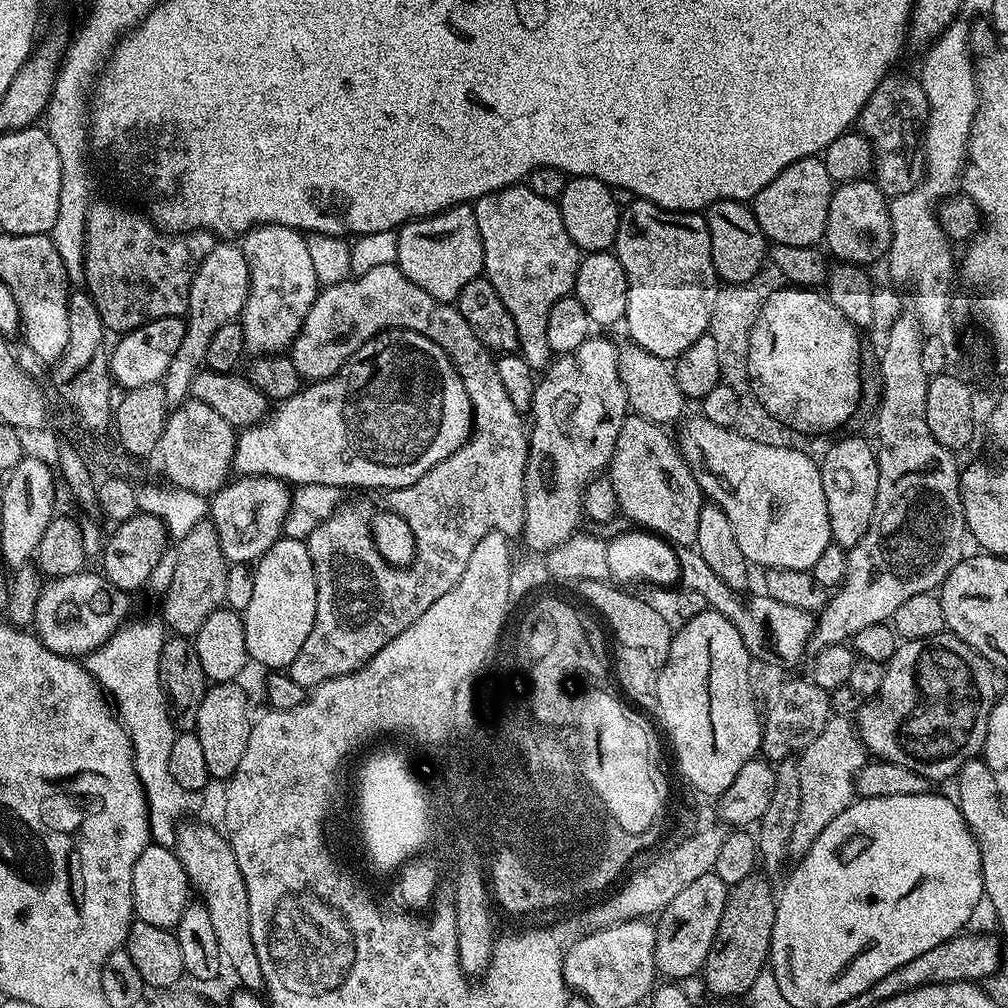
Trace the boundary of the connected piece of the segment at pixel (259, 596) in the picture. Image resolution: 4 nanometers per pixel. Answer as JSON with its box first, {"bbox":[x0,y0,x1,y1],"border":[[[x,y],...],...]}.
{"bbox":[243,538,316,670],"border":[[[281,538],[266,550],[266,554],[255,561],[254,595],[250,598],[250,606],[243,612],[244,629],[246,630],[246,650],[253,661],[265,664],[268,670],[287,670],[290,662],[298,658],[298,650],[302,650],[302,642],[306,642],[310,634],[310,626],[314,626],[314,610],[316,609],[316,579],[314,566],[310,562],[307,543],[303,540]]]}

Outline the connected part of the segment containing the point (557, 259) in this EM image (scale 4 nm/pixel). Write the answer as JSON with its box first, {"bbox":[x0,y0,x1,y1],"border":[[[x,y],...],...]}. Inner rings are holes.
{"bbox":[474,183,582,373],"border":[[[523,183],[486,194],[475,201],[474,207],[484,247],[483,275],[502,298],[502,306],[510,310],[510,318],[514,318],[518,355],[534,373],[543,373],[554,359],[546,331],[550,310],[554,302],[573,295],[582,259],[580,247],[566,234],[559,203],[534,194]]]}

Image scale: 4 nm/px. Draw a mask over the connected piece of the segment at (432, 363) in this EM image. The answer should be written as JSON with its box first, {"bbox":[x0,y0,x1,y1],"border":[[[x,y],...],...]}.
{"bbox":[232,328,472,490],"border":[[[390,328],[387,332],[379,332],[377,336],[367,340],[333,376],[301,387],[300,391],[288,400],[279,401],[259,424],[251,424],[250,427],[243,429],[236,438],[232,472],[240,476],[273,476],[274,479],[283,480],[292,486],[321,484],[322,486],[334,486],[341,490],[347,490],[348,487],[384,488],[383,490],[405,488],[418,482],[418,478],[422,478],[426,470],[450,458],[454,450],[458,450],[467,442],[471,433],[472,403],[466,394],[466,386],[462,386],[462,378],[456,373],[456,367],[450,362],[447,354],[437,344],[430,342],[430,338],[422,334],[405,328]]]}

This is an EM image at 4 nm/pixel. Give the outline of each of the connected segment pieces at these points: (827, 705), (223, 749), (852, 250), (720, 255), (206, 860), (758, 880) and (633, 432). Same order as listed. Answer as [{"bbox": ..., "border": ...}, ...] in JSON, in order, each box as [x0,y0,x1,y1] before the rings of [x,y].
[{"bbox":[760,679,832,764],"border":[[[811,679],[776,683],[766,694],[760,737],[761,757],[772,764],[789,759],[804,750],[829,724],[832,716],[831,695]]]},{"bbox":[195,682,253,782],"border":[[[240,682],[213,683],[209,687],[208,693],[202,698],[202,706],[198,706],[195,733],[198,742],[202,742],[206,770],[213,781],[226,782],[234,770],[238,770],[238,762],[242,762],[242,750],[246,750],[246,742],[250,742],[253,723],[253,713],[248,713],[248,696]]]},{"bbox":[823,179,892,266],"border":[[[871,179],[833,187],[823,239],[823,243],[828,244],[827,251],[832,251],[837,261],[846,264],[872,266],[875,260],[883,261],[892,241],[888,202],[889,197]]]},{"bbox":[706,200,766,286],"border":[[[719,200],[708,205],[706,219],[717,277],[728,286],[750,283],[766,264],[766,237],[751,207],[738,200]]]},{"bbox":[174,820,264,1006],"border":[[[188,820],[181,823],[177,829],[174,851],[179,861],[182,862],[183,869],[187,872],[191,887],[195,891],[198,890],[199,899],[207,908],[210,918],[212,918],[214,933],[216,933],[220,950],[218,974],[214,979],[206,980],[200,984],[201,997],[210,1004],[212,1002],[220,1004],[220,1006],[226,1006],[238,988],[258,990],[263,987],[264,983],[261,964],[258,962],[257,952],[254,950],[253,936],[250,934],[249,895],[246,894],[245,879],[242,878],[242,872],[238,869],[238,862],[234,858],[232,845],[228,842],[227,837],[213,825],[198,820],[194,820],[194,822]]]},{"bbox":[702,871,776,996],"border":[[[753,871],[750,875],[731,885],[723,906],[718,933],[702,969],[705,989],[716,996],[745,995],[756,976],[767,965],[768,950],[772,941],[776,917],[776,894],[765,873]]]},{"bbox":[606,414,702,545],"border":[[[635,414],[622,422],[612,462],[606,475],[612,480],[617,506],[625,521],[639,526],[673,545],[695,545],[702,493],[698,482],[680,453],[677,441],[668,437],[669,429]]]}]

